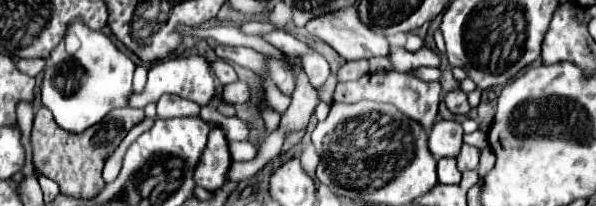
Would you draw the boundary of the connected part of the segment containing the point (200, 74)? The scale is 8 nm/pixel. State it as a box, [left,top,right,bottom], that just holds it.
[129,56,217,108]

